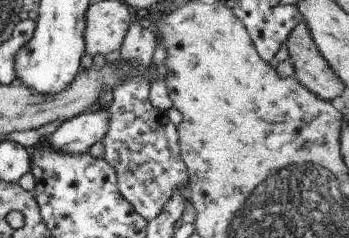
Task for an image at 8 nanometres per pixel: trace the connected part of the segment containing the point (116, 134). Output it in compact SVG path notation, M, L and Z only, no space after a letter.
M134 75L125 78L112 89L112 104L107 109L110 120L106 134L101 141L103 159L116 173L118 192L146 222L159 215L165 202L173 192L178 191L179 186L188 183L186 167L179 157L176 127L169 121L165 111L154 108L149 102L148 84L145 77Z

